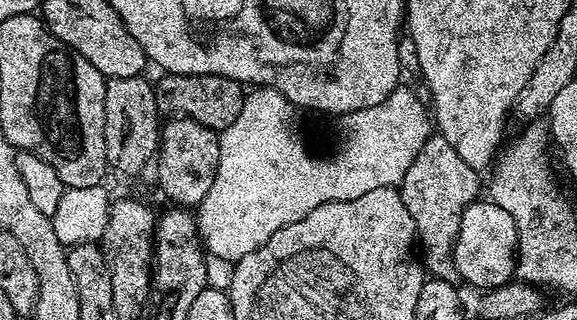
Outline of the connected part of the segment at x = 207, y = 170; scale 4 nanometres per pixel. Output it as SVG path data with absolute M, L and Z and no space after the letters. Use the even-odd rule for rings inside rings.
M182 116L164 121L159 135L157 166L159 162L159 186L167 198L172 198L179 208L198 207L201 200L213 188L213 176L217 176L217 164L221 156L219 134L197 124L197 120Z

